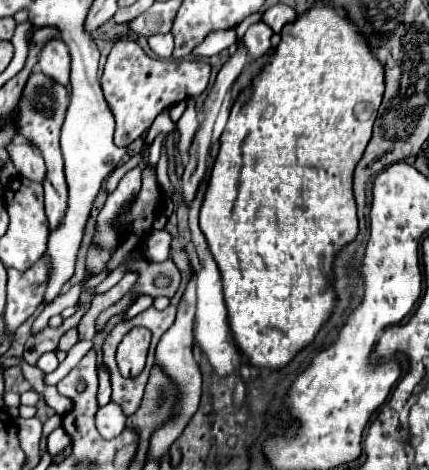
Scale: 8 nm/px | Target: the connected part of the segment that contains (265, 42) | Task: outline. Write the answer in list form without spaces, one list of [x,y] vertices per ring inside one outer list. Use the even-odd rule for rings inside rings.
[[[258,22],[258,24],[248,28],[248,32],[244,36],[244,46],[246,46],[246,52],[248,52],[250,60],[258,60],[258,58],[262,58],[270,52],[272,34],[274,34],[272,28],[266,26],[264,22]]]

